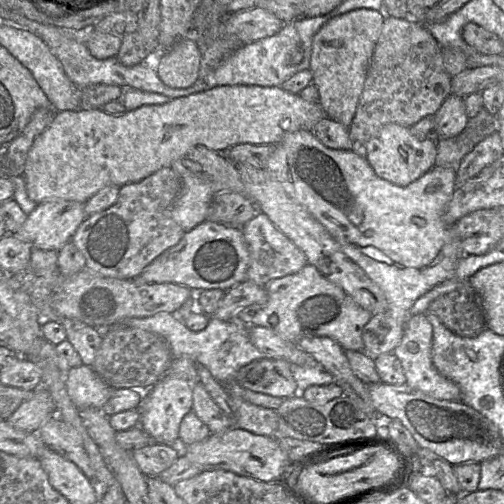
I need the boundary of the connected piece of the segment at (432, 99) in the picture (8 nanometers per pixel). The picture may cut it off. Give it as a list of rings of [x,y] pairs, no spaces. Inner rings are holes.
[[[386,16],[348,128],[353,143],[366,144],[386,124],[410,128],[422,118],[434,116],[451,94],[451,80],[444,66],[442,47],[424,24]]]

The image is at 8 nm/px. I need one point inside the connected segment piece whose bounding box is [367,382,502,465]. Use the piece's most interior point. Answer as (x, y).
(456, 432)

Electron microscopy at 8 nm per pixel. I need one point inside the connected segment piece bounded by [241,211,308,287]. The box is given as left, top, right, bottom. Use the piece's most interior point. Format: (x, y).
(273, 255)

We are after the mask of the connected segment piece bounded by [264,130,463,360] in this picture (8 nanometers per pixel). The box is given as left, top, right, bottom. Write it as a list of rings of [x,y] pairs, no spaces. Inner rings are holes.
[[[310,130],[287,133],[275,145],[264,168],[291,199],[302,205],[325,227],[341,250],[384,292],[388,309],[384,313],[371,315],[364,326],[362,352],[373,360],[381,354],[393,352],[401,342],[404,326],[415,301],[453,277],[457,262],[463,256],[453,227],[443,220],[445,209],[456,190],[456,170],[433,167],[416,181],[401,187],[378,177],[364,156],[353,150],[328,148]]]

